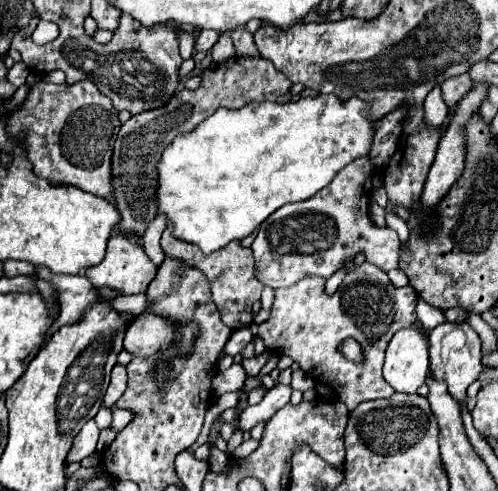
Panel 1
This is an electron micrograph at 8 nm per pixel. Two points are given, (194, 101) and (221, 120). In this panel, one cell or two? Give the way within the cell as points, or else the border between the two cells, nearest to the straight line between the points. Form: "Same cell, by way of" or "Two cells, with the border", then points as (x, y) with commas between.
Two cells, with the border (166, 148), (178, 135), (193, 131), (220, 107), (240, 109), (240, 107), (251, 102), (272, 101)

